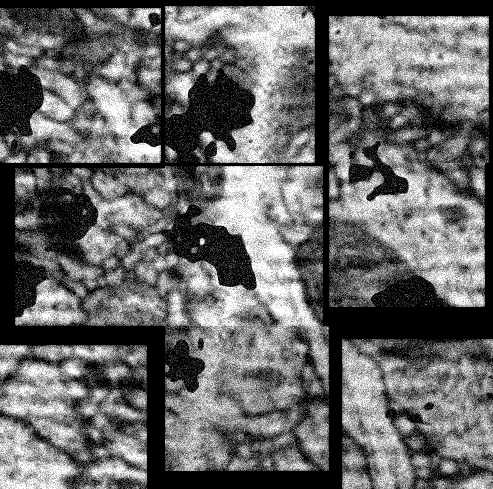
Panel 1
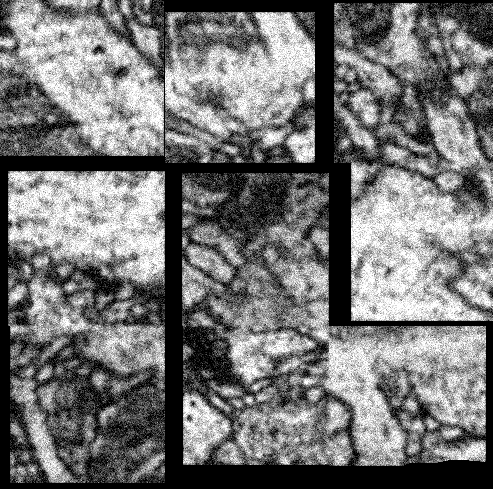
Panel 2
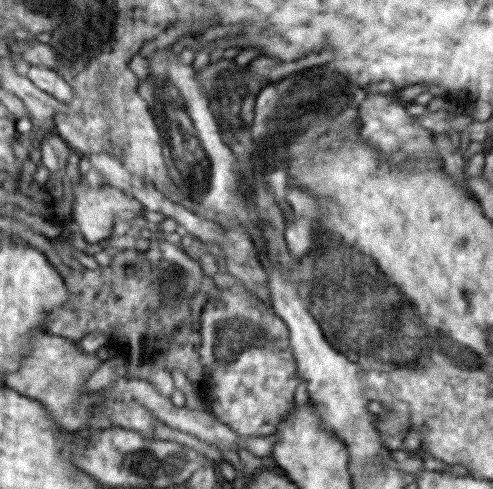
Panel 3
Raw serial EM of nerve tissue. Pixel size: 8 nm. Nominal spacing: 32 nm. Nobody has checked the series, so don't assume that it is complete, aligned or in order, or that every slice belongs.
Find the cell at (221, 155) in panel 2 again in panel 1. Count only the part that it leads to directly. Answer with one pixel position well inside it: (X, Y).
(218, 452)

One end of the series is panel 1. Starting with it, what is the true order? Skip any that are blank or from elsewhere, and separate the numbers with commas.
1, 2, 3

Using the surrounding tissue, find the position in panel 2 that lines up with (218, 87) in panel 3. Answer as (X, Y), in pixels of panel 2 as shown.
(59, 400)

